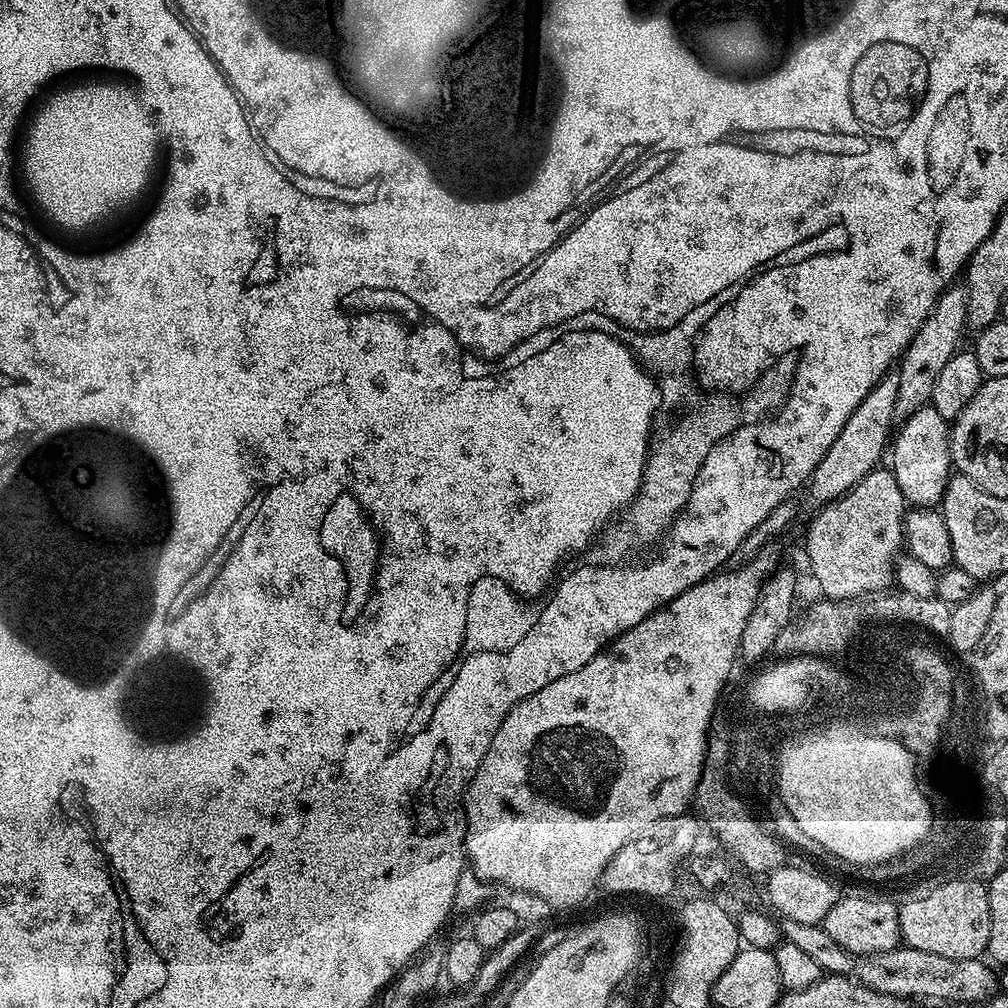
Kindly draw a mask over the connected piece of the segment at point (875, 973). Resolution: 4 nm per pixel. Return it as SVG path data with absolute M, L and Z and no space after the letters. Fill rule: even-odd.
M793 920L783 921L782 936L787 943L798 946L808 957L814 958L825 973L853 976L870 990L878 990L878 994L901 996L910 1002L916 999L949 1000L952 1004L971 1006L974 1002L990 999L998 992L997 973L992 973L993 969L983 959L945 958L907 946L897 946L889 952L879 952L873 956L855 957L838 947L821 925Z

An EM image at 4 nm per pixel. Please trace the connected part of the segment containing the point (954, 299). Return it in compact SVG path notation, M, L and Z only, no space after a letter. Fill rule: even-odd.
M949 286L936 299L935 306L930 310L926 322L914 334L908 349L900 355L898 367L898 396L894 402L893 421L903 422L914 410L925 407L934 394L934 381L938 374L950 362L950 358L961 347L960 335L966 332L968 322L968 303L963 287Z

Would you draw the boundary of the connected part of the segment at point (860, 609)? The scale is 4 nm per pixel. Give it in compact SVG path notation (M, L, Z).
M897 591L895 595L892 604L884 594L873 594L867 598L855 600L820 598L817 604L810 605L801 616L800 613L793 615L792 621L782 626L777 640L774 641L772 652L780 658L808 658L811 652L836 658L844 649L844 643L848 640L848 636L852 635L853 629L856 629L857 623L867 617L889 617L892 613L896 613L931 626L939 625L945 619L946 606L938 599L914 598L901 591Z

